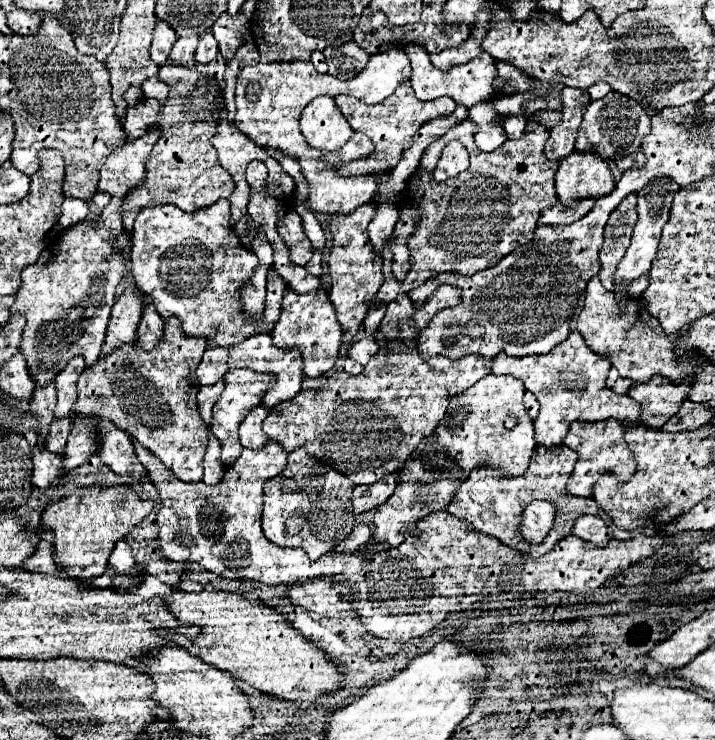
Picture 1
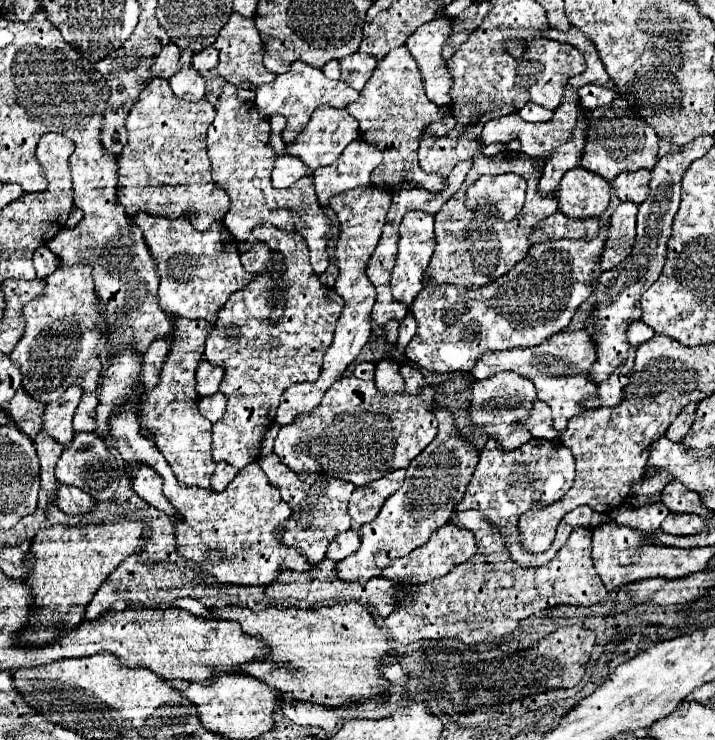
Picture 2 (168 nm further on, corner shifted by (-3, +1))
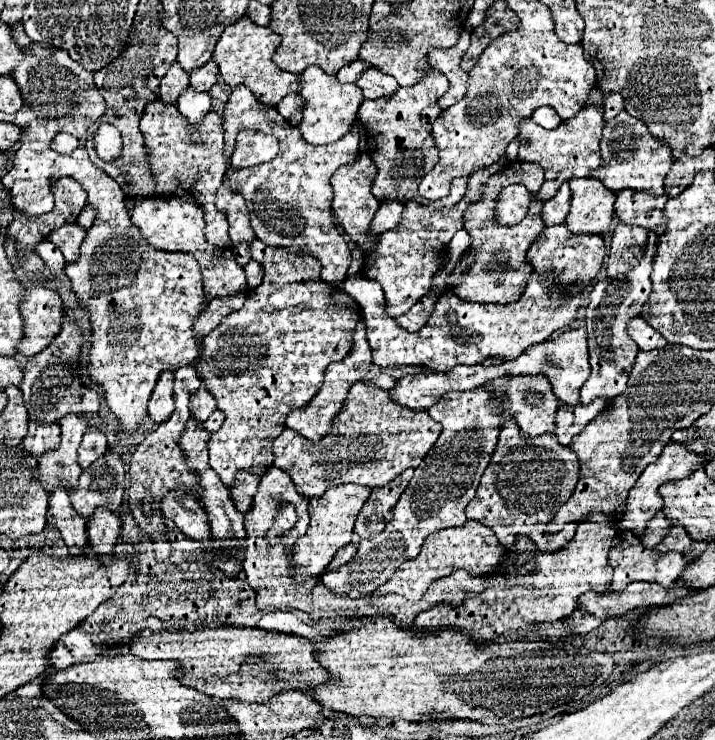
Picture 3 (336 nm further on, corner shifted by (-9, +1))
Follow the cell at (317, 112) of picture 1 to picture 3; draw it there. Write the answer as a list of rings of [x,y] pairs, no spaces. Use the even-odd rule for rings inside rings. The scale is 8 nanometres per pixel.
[[[247,87],[233,89],[229,103],[225,105],[223,127],[225,127],[225,155],[233,151],[233,143],[241,127],[277,135],[279,139],[281,151],[273,161],[231,173],[233,177],[231,181],[237,185],[239,193],[247,203],[251,227],[255,229],[257,239],[269,243],[271,247],[283,247],[289,249],[291,253],[307,253],[315,257],[323,267],[321,281],[341,283],[351,263],[351,251],[333,221],[331,209],[333,193],[329,179],[337,167],[353,163],[353,159],[357,159],[361,137],[357,127],[351,127],[349,135],[345,135],[337,143],[311,145],[301,137],[297,127],[291,127],[283,119],[276,107],[265,107],[263,103],[257,103],[257,99]]]

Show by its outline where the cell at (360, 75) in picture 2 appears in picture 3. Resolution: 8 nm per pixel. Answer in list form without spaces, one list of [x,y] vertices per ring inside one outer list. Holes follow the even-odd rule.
[[[375,67],[367,69],[361,79],[357,81],[357,87],[363,91],[365,99],[381,99],[381,97],[391,97],[399,85],[393,77],[377,71]]]

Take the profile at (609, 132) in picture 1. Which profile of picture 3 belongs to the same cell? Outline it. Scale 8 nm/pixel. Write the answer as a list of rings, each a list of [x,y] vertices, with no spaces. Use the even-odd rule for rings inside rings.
[[[621,111],[613,121],[605,123],[601,139],[603,163],[593,171],[593,179],[599,179],[609,191],[635,189],[651,195],[665,193],[665,177],[671,169],[671,151],[659,139],[649,135],[649,129],[639,119],[631,117],[627,111]]]

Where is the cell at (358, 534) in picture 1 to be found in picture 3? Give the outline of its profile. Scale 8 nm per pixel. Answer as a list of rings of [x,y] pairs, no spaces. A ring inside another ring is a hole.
[[[345,545],[345,547],[341,547],[339,551],[337,551],[337,555],[333,557],[333,561],[329,563],[329,567],[327,567],[327,571],[333,571],[333,569],[339,569],[341,565],[345,565],[345,563],[349,563],[353,557],[355,557],[355,553],[357,553],[357,549],[355,549],[355,545]]]

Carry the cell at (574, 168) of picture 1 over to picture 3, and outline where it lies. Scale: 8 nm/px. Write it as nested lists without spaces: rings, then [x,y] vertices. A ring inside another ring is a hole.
[[[573,179],[571,187],[571,209],[565,225],[571,233],[581,235],[603,235],[609,231],[613,219],[613,191],[605,191],[597,179]]]

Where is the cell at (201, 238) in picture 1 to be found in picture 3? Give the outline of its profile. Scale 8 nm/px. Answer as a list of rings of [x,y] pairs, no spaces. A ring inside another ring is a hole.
[[[145,197],[137,201],[131,217],[133,225],[139,227],[141,235],[145,237],[147,243],[155,245],[157,249],[167,249],[167,251],[183,251],[191,253],[203,273],[203,287],[205,287],[205,301],[209,303],[213,297],[227,297],[227,295],[237,295],[241,291],[247,291],[245,283],[245,271],[243,267],[233,259],[231,249],[219,249],[213,247],[203,233],[205,221],[199,205],[189,203],[185,199],[161,199],[161,197]]]

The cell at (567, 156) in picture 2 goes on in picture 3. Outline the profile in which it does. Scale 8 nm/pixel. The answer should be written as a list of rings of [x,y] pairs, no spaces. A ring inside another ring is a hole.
[[[565,183],[565,187],[561,187],[561,191],[557,191],[557,195],[543,205],[541,219],[547,227],[561,225],[565,221],[565,215],[569,211],[569,195],[571,195],[569,183]]]

